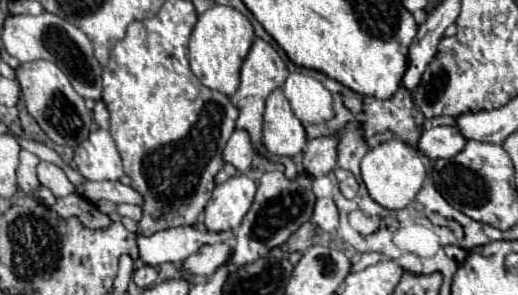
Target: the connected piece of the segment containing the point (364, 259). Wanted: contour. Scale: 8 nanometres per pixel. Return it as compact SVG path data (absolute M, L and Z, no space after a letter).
M364 253L361 256L360 261L353 266L352 271L357 272L360 271L362 268L367 268L369 265L374 265L379 262L381 254L379 253Z

